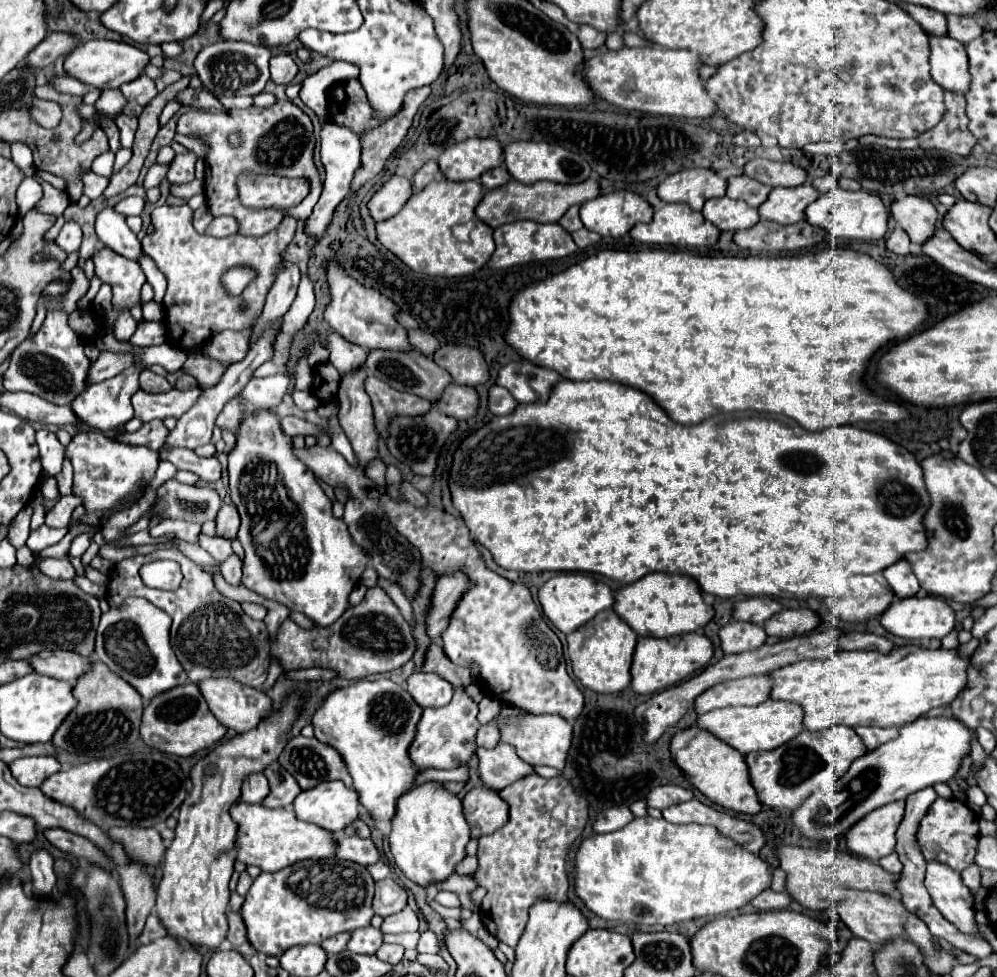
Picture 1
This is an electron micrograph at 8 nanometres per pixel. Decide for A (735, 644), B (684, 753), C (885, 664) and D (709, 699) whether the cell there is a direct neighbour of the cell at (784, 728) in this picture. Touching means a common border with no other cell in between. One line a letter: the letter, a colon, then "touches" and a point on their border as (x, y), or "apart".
A: apart
B: touches (720, 739)
C: touches (796, 703)
D: touches (733, 705)

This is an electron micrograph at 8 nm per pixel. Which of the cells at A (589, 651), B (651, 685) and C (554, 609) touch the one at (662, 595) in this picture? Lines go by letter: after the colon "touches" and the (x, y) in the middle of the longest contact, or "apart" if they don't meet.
A: touches (625, 622)
B: touches (670, 636)
C: touches (614, 600)

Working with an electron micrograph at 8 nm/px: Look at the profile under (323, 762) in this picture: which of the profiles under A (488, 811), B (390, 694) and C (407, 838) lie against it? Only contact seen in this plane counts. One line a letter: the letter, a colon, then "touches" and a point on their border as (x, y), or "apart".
A: apart
B: touches (340, 755)
C: apart

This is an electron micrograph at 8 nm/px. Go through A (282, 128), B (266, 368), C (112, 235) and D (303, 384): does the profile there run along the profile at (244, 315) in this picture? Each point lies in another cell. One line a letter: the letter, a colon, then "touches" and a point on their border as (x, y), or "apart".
A: touches (270, 230)
B: apart
C: touches (142, 248)
D: apart

